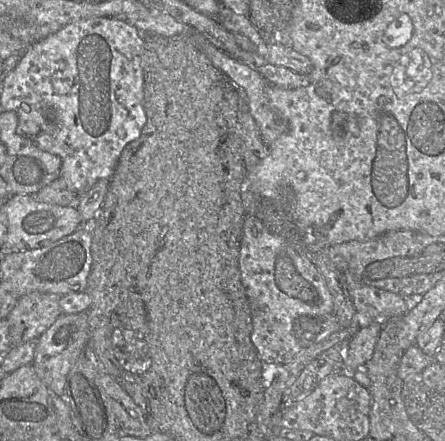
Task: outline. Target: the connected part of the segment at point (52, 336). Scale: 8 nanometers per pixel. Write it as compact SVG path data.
M87 313L61 314L37 339L32 361L37 376L51 391L58 396L62 396L67 374L88 344L89 327Z

